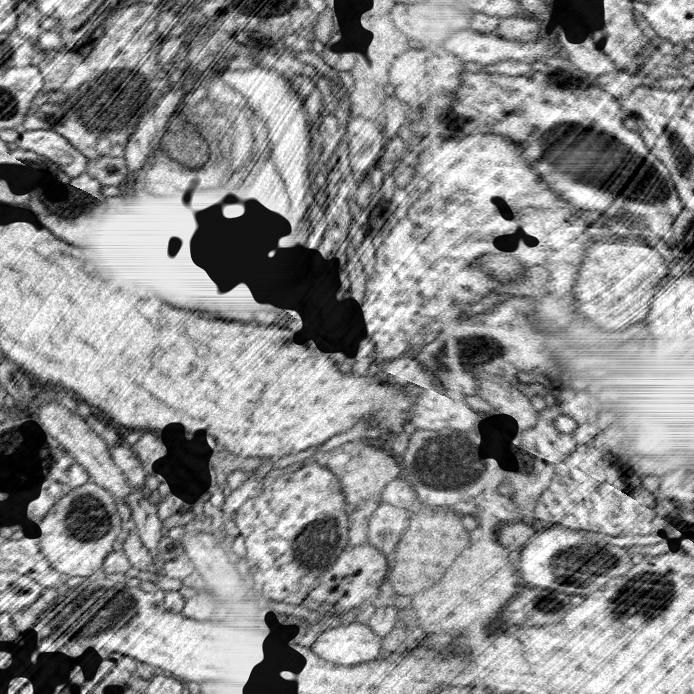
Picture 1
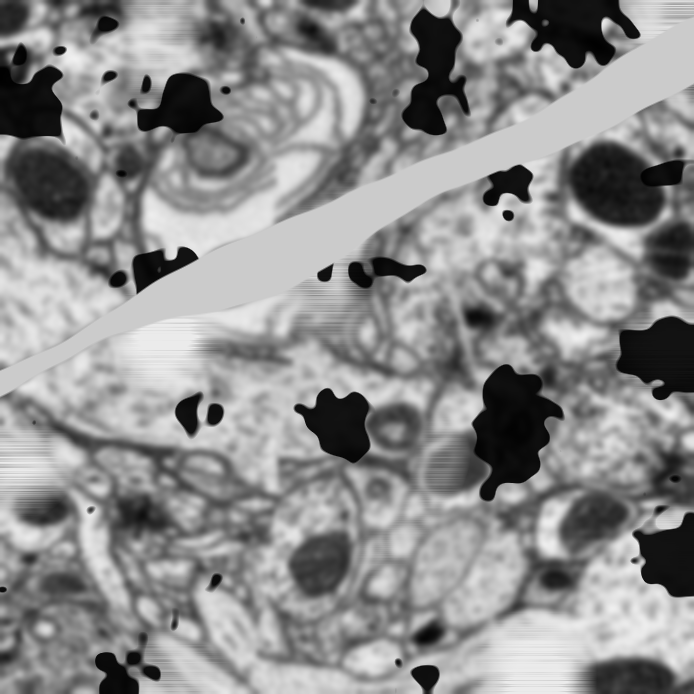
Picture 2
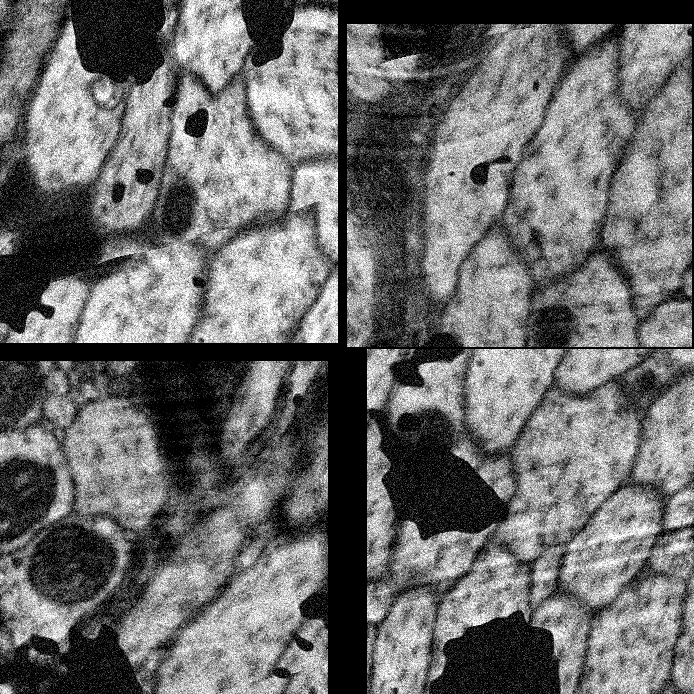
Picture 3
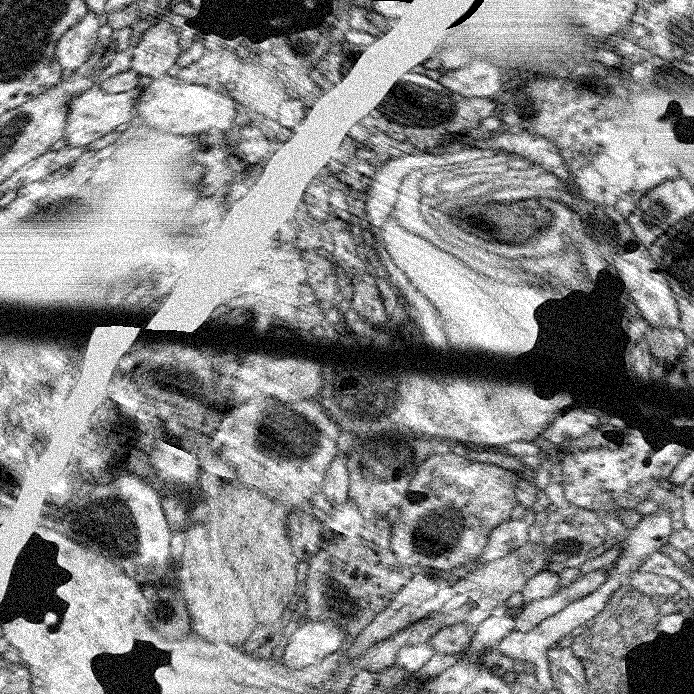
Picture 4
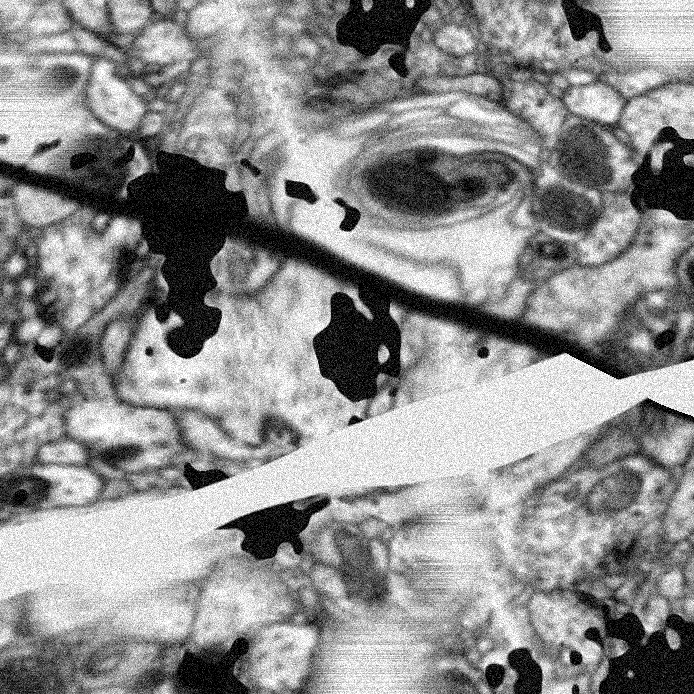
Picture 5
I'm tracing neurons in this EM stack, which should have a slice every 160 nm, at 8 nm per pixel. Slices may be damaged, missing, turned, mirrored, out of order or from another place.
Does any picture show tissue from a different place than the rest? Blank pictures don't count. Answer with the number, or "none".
3

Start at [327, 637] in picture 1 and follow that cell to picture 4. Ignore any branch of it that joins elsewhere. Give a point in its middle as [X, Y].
[309, 644]

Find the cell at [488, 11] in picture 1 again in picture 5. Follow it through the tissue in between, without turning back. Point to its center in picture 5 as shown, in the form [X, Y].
[128, 9]

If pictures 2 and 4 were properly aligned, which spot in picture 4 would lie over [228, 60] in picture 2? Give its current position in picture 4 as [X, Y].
[522, 137]

